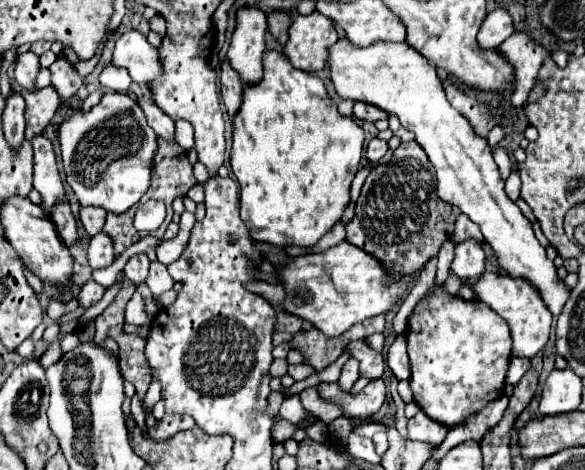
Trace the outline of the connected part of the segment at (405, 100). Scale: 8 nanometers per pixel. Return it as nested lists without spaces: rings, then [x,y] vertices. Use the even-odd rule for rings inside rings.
[[[339,39],[329,47],[331,83],[341,99],[363,101],[395,115],[405,129],[415,135],[415,141],[425,149],[435,167],[437,195],[461,209],[473,223],[481,227],[485,241],[493,247],[501,267],[513,277],[531,281],[553,316],[558,316],[569,299],[569,289],[557,277],[553,261],[547,259],[545,249],[533,235],[531,221],[523,217],[519,207],[505,195],[503,179],[493,161],[491,147],[485,139],[475,135],[469,121],[453,109],[441,87],[435,67],[407,43],[379,41],[377,45],[351,45],[349,39]]]

